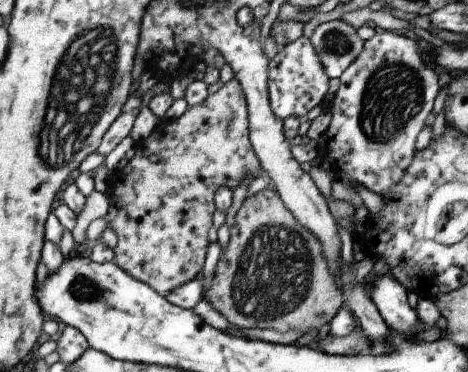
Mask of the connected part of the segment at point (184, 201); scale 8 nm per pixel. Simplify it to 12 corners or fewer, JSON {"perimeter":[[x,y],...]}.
{"perimeter":[[232,78],[108,173],[114,264],[198,277],[218,187],[263,173]]}

